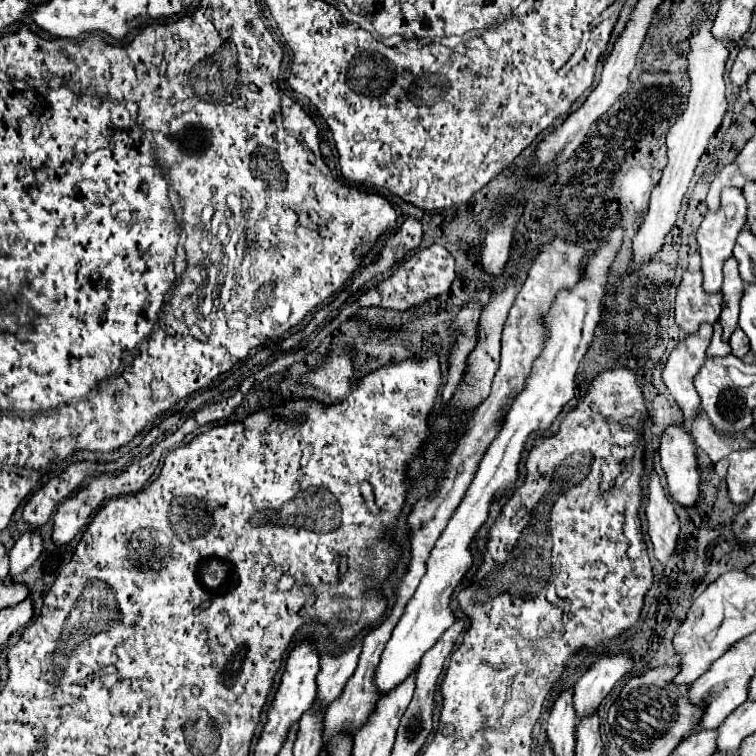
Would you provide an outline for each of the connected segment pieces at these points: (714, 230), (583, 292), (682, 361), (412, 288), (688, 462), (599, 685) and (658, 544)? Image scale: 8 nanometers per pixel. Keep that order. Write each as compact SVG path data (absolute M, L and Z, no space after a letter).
M724 188L720 194L720 208L716 212L706 212L700 228L698 228L698 246L702 256L702 274L704 274L704 290L706 292L718 292L722 288L722 266L726 258L730 258L732 248L736 244L738 232L746 224L746 200L742 196L742 190L738 188Z
M614 222L610 228L610 236L606 242L598 246L594 256L586 262L584 274L576 282L574 288L560 290L548 316L546 318L546 340L540 356L532 364L532 372L526 378L526 388L516 396L508 416L506 424L502 426L500 436L494 438L494 444L486 450L486 456L482 456L478 472L474 474L474 480L470 482L470 488L466 490L466 496L454 510L454 514L448 520L448 526L436 540L430 558L426 562L428 570L420 580L420 586L416 588L414 596L408 600L402 618L398 620L390 642L384 648L380 666L376 668L376 686L378 694L384 694L398 686L420 662L420 658L426 654L428 648L432 648L438 638L444 634L444 630L454 624L454 610L450 606L452 592L460 586L464 576L474 564L472 558L472 544L480 530L480 526L488 518L490 504L500 496L500 492L512 490L518 480L518 464L526 452L526 442L532 434L544 434L552 422L558 418L562 408L574 398L574 376L578 370L578 364L586 350L592 344L594 330L602 318L602 300L606 294L606 280L610 266L618 254L618 248L622 244L622 224Z
M702 324L694 336L686 336L668 356L662 380L670 394L682 408L684 420L694 420L700 412L698 392L694 388L694 376L706 360L706 348L712 340L712 324Z
M432 244L428 248L420 248L410 258L398 262L398 266L394 268L394 274L390 278L368 286L358 300L345 306L344 314L340 314L338 320L342 324L342 322L352 318L364 306L380 306L380 308L392 308L392 310L412 308L416 304L426 302L432 296L438 296L438 294L446 292L450 288L452 280L454 280L454 258L450 256L450 252L444 246L440 246L440 244Z
M670 424L660 438L660 460L666 472L668 488L680 506L694 506L700 496L700 474L696 448L684 424Z
M632 652L608 654L590 664L590 668L582 674L582 678L574 686L574 708L578 718L596 712L604 696L626 672L632 670L632 666L634 666Z
M656 472L650 474L646 520L648 520L648 534L654 544L654 556L662 564L666 564L676 548L680 522L674 512L674 504L666 496Z

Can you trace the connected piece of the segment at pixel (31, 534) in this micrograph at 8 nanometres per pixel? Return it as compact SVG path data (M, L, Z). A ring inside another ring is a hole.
M26 530L10 550L10 574L22 574L36 562L42 552L42 536L38 530Z

